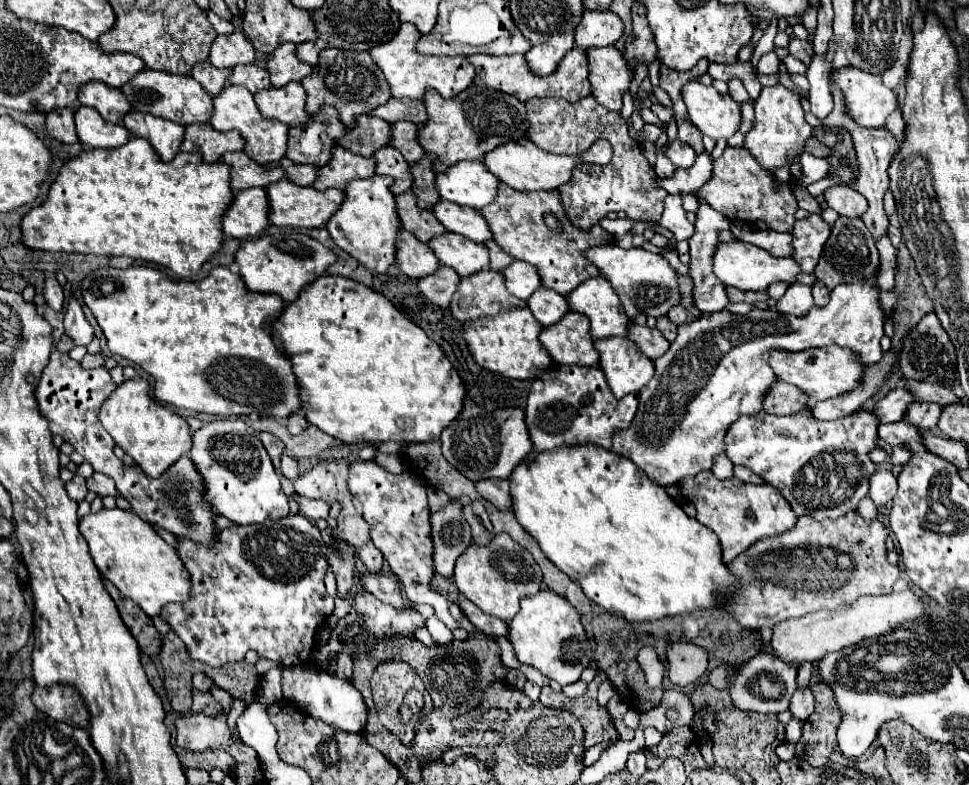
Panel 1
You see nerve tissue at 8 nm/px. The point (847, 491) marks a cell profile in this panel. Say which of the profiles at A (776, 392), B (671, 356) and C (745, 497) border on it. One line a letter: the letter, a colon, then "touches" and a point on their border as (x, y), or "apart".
A: touches (785, 414)
B: touches (733, 422)
C: touches (783, 497)

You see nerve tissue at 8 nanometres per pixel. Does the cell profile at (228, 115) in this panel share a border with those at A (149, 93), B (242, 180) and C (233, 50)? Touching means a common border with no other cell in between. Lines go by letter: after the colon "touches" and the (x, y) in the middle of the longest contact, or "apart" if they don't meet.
A: touches (212, 109)
B: touches (256, 161)
C: apart

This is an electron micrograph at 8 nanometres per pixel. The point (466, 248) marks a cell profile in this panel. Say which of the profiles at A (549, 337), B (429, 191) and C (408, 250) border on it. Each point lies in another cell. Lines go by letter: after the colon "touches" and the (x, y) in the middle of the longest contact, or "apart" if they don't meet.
A: apart
B: apart
C: touches (433, 253)

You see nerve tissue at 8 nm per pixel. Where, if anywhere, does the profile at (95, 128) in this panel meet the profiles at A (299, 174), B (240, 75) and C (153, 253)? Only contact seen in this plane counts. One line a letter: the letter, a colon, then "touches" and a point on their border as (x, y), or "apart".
A: apart
B: apart
C: touches (109, 148)

